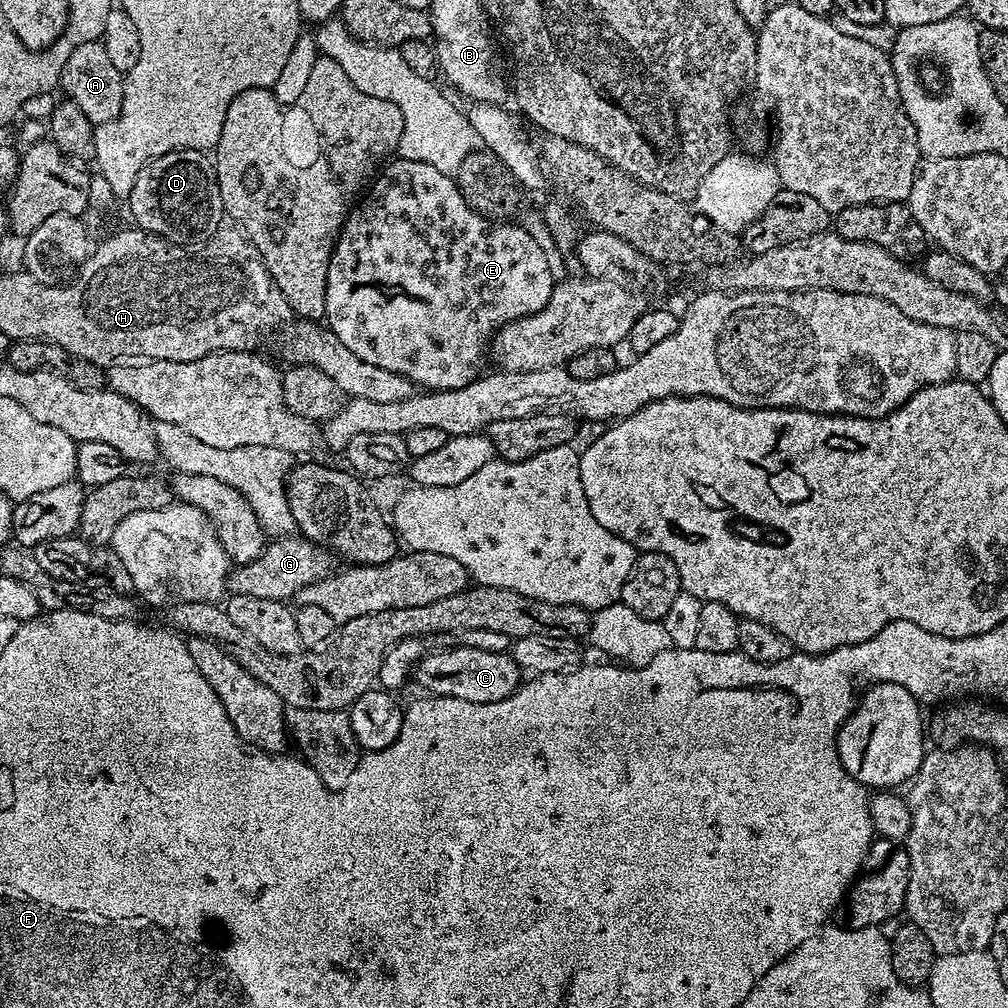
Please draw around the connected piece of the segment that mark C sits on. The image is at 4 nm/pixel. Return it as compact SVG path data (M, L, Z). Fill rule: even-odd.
M465 644L455 647L444 648L441 652L432 652L429 656L419 657L414 668L414 680L416 676L417 682L428 691L425 693L436 698L489 704L510 700L515 692L519 692L522 670L518 662L514 662L511 654L478 650Z

